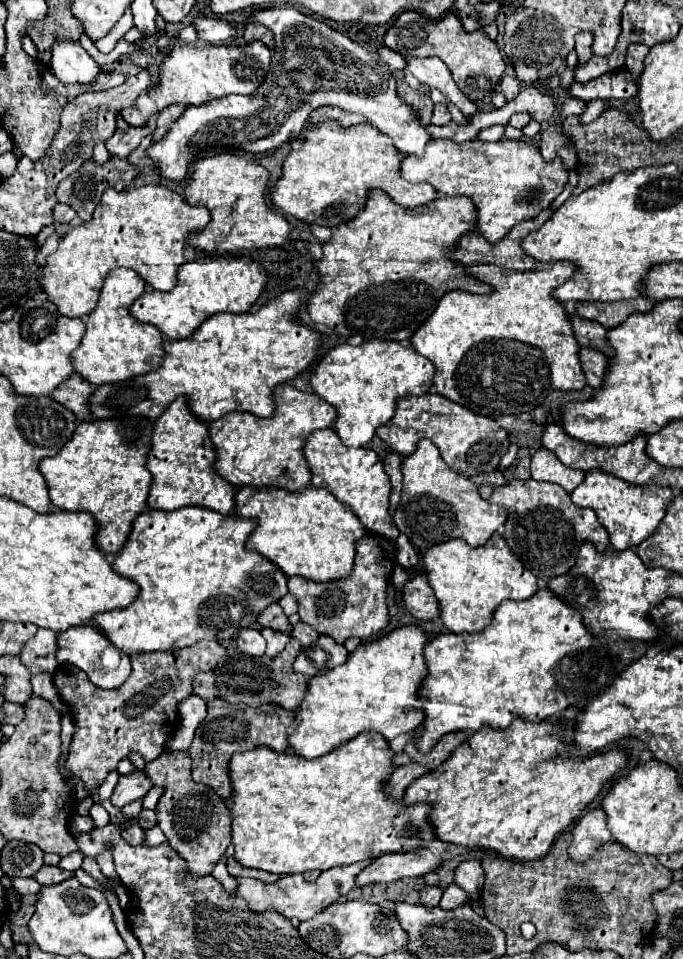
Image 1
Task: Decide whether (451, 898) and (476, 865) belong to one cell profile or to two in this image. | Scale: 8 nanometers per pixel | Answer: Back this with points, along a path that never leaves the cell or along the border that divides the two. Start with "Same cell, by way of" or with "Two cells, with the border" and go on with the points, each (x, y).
Two cells, with the border (455, 883), (458, 886), (460, 886), (462, 890), (465, 890), (471, 896), (472, 902)

